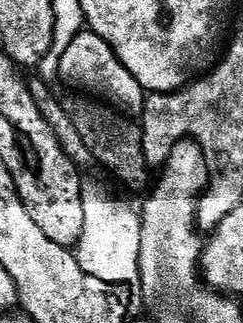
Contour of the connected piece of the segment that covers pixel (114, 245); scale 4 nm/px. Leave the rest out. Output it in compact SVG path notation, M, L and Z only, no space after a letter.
M85 181L82 186L82 220L82 236L74 247L82 272L90 272L90 276L98 276L98 280L106 280L115 286L139 283L140 214L126 203L111 198L98 183Z

